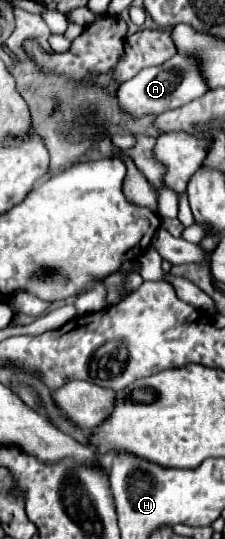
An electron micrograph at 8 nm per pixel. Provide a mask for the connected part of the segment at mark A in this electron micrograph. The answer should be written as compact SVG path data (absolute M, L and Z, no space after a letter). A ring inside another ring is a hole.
M173 56L171 60L167 60L161 66L155 68L145 68L141 70L137 76L133 76L131 80L119 84L117 88L117 100L119 100L119 108L131 116L131 118L141 118L141 116L157 116L163 110L173 110L179 108L195 98L199 98L201 94L205 94L209 88L203 82L195 62L191 58L183 58L183 56Z

